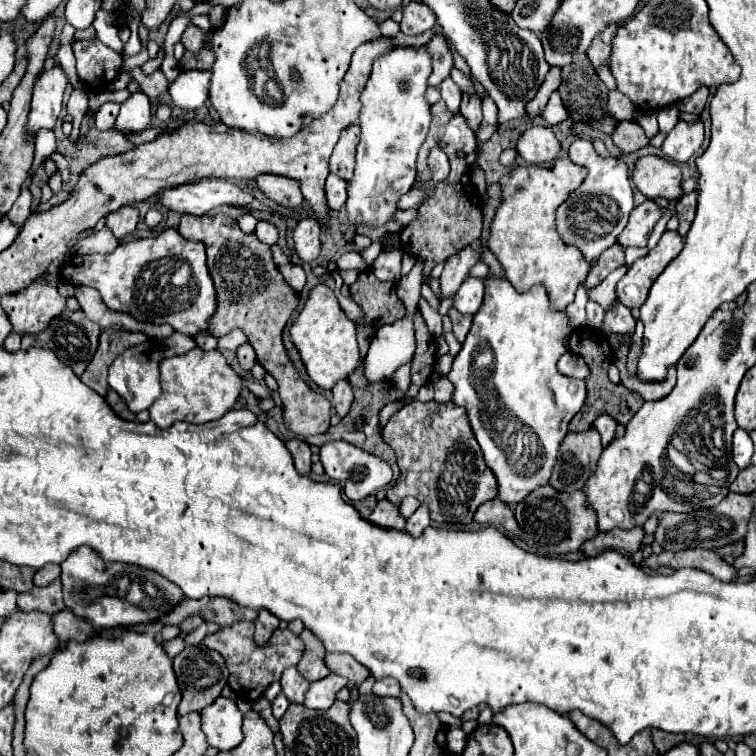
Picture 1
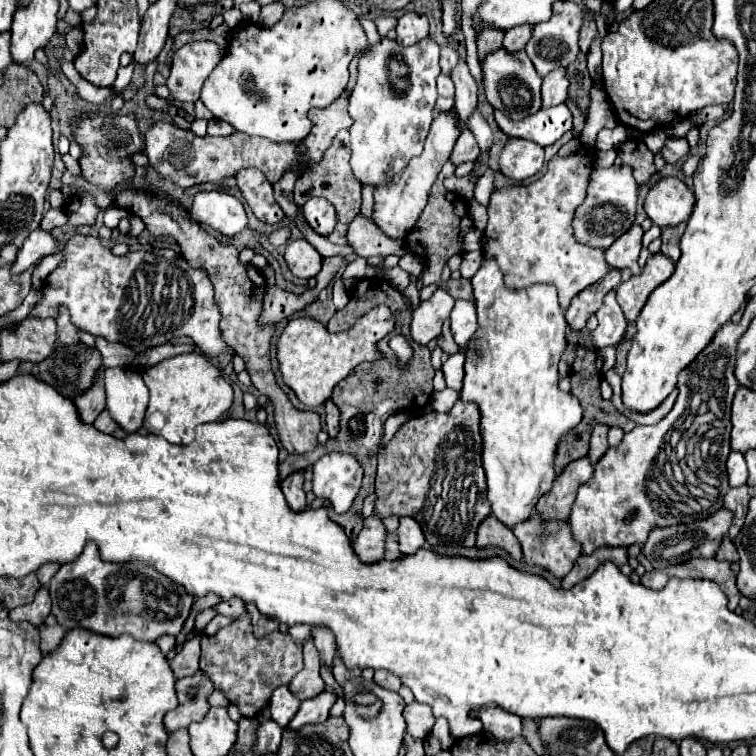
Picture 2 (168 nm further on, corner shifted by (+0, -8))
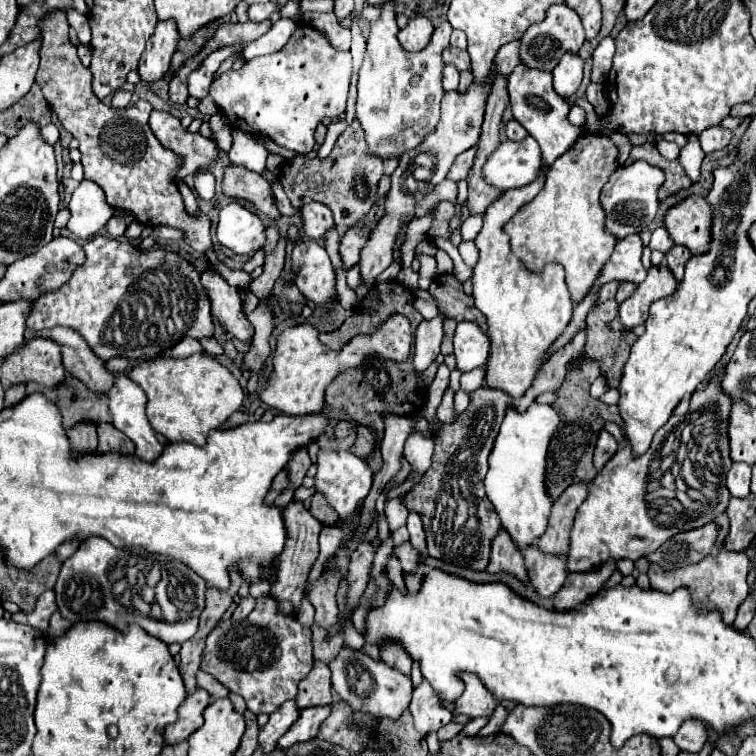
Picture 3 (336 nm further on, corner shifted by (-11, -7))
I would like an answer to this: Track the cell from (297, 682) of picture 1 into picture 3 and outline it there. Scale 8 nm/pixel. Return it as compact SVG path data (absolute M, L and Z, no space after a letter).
M285 701L275 713L269 715L269 721L259 729L259 747L263 751L273 751L277 739L295 723L299 709L293 701Z

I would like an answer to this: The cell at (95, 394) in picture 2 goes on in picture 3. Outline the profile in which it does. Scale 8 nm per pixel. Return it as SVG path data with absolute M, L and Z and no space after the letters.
M79 423L67 433L67 437L71 443L71 453L75 457L95 453L97 449L97 425L95 423Z

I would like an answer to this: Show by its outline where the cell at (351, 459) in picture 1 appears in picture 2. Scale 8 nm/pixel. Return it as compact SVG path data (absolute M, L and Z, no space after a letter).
M330 452L312 466L312 472L314 494L326 498L338 514L348 512L362 486L360 462L354 456L344 456L344 452Z

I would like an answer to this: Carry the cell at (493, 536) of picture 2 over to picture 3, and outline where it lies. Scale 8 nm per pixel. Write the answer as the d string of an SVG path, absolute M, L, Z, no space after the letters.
M505 529L499 531L499 535L495 537L495 541L491 545L489 571L495 571L495 573L505 571L505 573L511 573L513 577L517 577L521 583L527 583L527 571L523 567L523 555L515 547L515 543L511 541L511 537L507 535Z

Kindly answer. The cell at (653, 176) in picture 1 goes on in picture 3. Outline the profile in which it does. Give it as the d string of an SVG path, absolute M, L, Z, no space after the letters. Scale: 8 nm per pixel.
M693 195L683 203L671 207L665 215L665 229L675 245L687 247L693 255L707 253L711 243L713 211L707 199Z

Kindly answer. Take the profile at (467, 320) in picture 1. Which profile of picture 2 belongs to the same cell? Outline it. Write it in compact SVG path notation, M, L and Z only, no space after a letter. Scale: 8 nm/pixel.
M450 320L444 322L444 328L442 328L442 334L438 338L438 346L446 352L446 354L456 354L460 348L456 348L456 342L452 340L452 330L450 330Z

